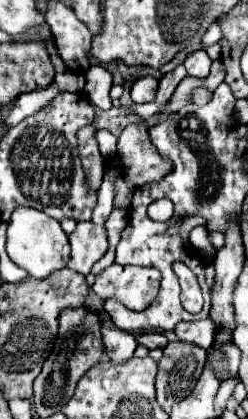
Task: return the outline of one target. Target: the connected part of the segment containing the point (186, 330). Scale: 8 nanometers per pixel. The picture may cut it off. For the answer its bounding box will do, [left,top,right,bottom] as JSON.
[175,319,215,349]

